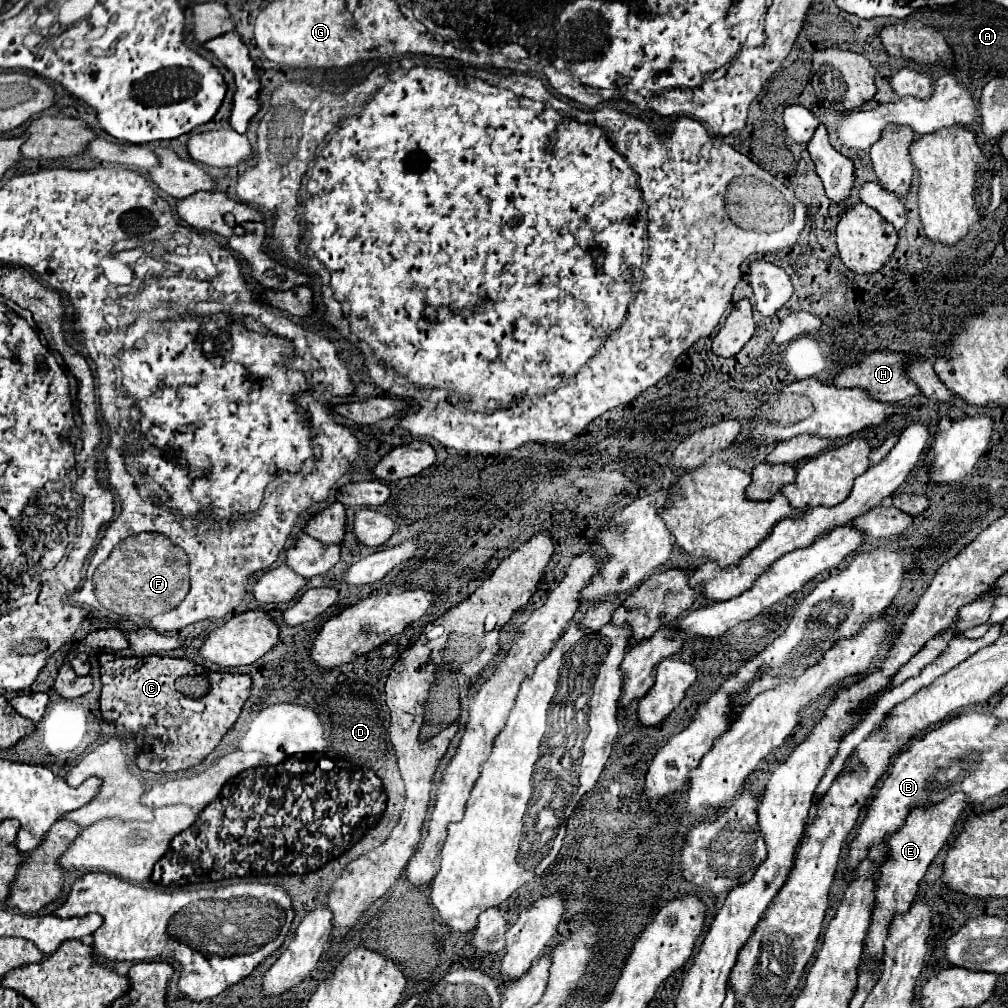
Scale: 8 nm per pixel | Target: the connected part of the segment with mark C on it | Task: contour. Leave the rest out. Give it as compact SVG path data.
M102 654L100 656L100 674L102 674L102 696L100 696L100 710L102 710L102 716L106 722L118 722L122 726L126 726L130 732L136 734L136 742L138 746L142 744L150 744L152 746L152 752L138 752L138 766L142 770L150 770L150 772L176 772L176 770L188 770L196 764L200 764L222 740L222 736L234 728L234 722L238 720L246 700L250 698L250 688L252 688L252 678L248 674L228 674L228 672L210 672L210 684L212 684L212 690L208 692L208 696L204 698L188 698L188 696L182 696L176 688L174 688L174 682L176 682L176 676L182 676L178 674L178 666L176 664L182 664L182 662L188 662L184 658L168 658L168 656L112 656L112 654Z

